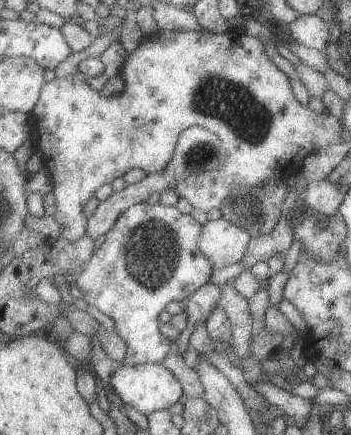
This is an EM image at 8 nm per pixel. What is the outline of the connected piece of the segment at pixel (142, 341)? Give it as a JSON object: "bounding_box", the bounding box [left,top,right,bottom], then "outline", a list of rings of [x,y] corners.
{"bounding_box":[73,200,217,372],"outline":[[[151,200],[126,209],[112,231],[95,240],[94,255],[80,273],[73,275],[73,281],[82,293],[81,303],[108,316],[114,322],[115,331],[126,341],[126,359],[112,360],[112,372],[122,365],[159,363],[170,355],[174,339],[160,333],[160,313],[174,301],[189,299],[202,285],[209,283],[212,272],[217,269],[200,249],[202,233],[204,225],[192,215],[182,213],[176,205],[166,207]]]}

